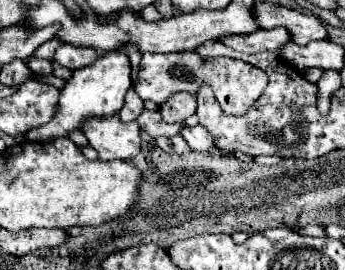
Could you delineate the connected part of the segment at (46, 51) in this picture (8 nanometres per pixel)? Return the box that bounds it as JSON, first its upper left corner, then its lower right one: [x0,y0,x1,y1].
[34,40,62,60]

